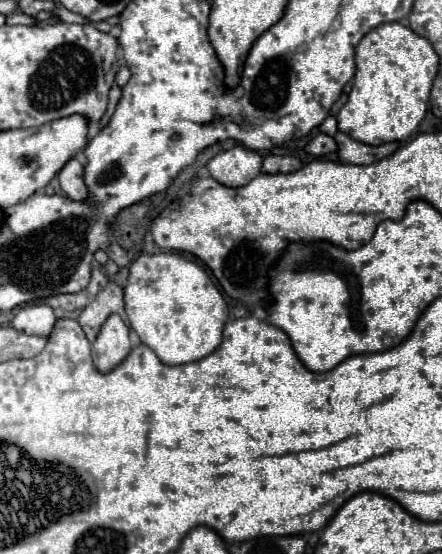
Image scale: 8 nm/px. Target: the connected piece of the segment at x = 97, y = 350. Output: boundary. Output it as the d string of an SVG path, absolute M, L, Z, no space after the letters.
M110 315L102 325L98 339L92 343L92 359L100 373L110 373L118 367L130 353L128 327L120 315Z

